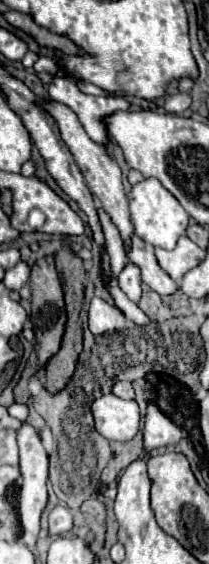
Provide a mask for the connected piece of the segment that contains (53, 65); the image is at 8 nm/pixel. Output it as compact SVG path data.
M40 56L33 68L37 73L47 72L51 75L55 75L59 66L55 59L48 56Z

